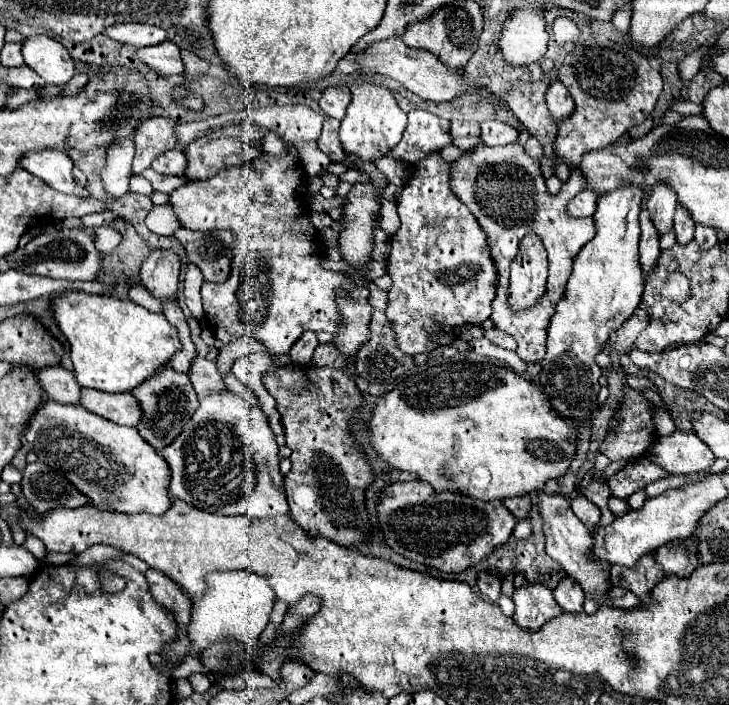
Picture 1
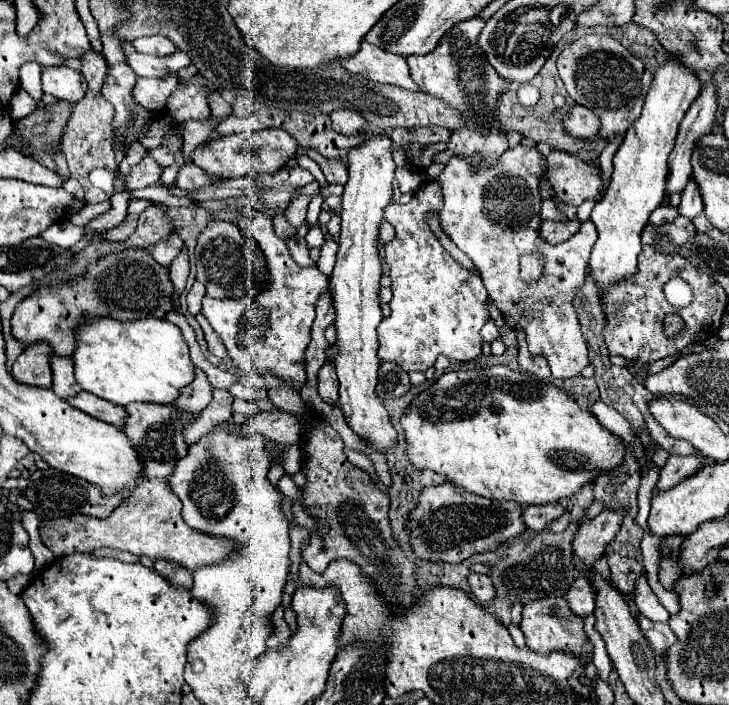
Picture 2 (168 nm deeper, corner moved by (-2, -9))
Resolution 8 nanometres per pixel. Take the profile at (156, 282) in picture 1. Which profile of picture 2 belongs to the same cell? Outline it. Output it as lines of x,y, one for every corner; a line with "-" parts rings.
172,233
168,239
160,241
160,245
154,245
154,247
150,249
150,255
154,257
154,261
156,261
158,265
170,269
172,261
178,257
178,253
182,251
182,247
184,247
184,243
180,243
180,237

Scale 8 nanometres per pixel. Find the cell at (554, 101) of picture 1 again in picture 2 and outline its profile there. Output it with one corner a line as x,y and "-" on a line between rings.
574,103
562,121
568,135
576,139
596,139
596,129
600,127
600,121
596,121
596,115
592,115
590,109

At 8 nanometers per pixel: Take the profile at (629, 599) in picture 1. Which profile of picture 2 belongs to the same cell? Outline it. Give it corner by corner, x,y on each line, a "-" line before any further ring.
642,613
636,615
636,621
638,621
642,633
646,635
646,639
650,641
650,645
652,645
660,655
664,655
664,649
668,649
668,645
672,645
672,641
676,639
674,633
670,631
668,623
654,623
654,621
650,621
648,617
644,617

